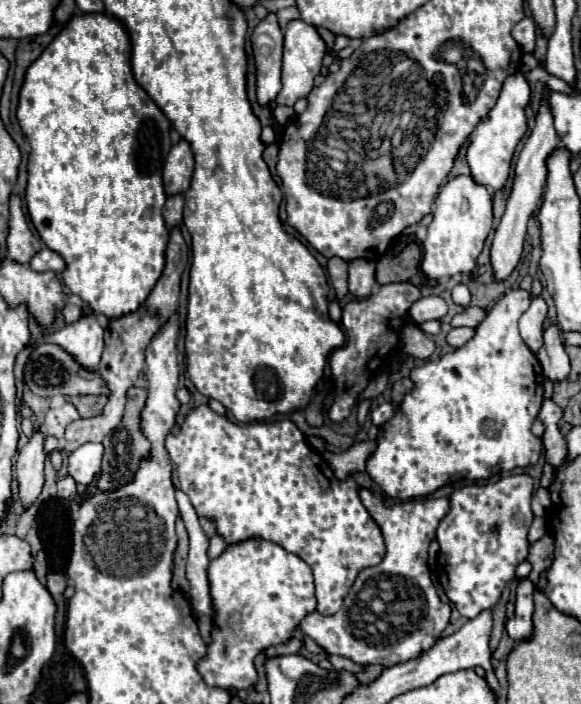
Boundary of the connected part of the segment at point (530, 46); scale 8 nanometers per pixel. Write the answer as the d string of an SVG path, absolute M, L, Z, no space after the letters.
M524 18L520 20L514 30L512 30L512 38L520 44L522 52L534 52L536 46L536 24L532 18Z

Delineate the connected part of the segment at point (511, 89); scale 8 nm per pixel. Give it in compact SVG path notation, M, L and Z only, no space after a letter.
M520 72L512 74L510 78L506 78L496 106L488 112L486 118L482 118L482 122L470 134L470 146L466 152L466 162L470 168L470 176L474 178L476 184L480 184L484 188L492 188L494 192L504 188L504 184L510 176L514 150L516 150L520 138L528 130L526 116L524 116L524 108L526 108L528 100L530 100L528 82L524 80L524 76Z

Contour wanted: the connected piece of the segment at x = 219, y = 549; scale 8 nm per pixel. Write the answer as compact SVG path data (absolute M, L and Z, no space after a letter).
M215 534L210 540L208 548L209 558L211 560L217 558L225 550L226 546L227 544L224 542L224 538L218 534Z

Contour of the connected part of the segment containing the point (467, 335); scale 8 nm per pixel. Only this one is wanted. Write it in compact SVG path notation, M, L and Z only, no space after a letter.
M452 328L450 334L446 336L446 340L448 340L450 346L460 348L460 346L466 344L472 336L474 336L474 328Z

